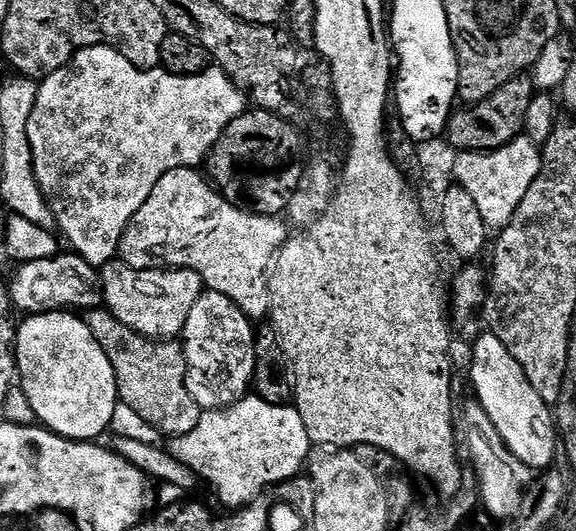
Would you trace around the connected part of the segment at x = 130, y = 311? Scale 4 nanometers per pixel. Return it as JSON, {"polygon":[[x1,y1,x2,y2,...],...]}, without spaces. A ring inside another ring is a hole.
{"polygon":[[112,262,104,264,101,269,101,300,106,311,111,312,113,318,117,318,117,322,129,326,129,330,151,340,171,342,182,337,189,310,193,310,193,302,197,302,204,290,203,279,188,268,130,268,128,264]]}

